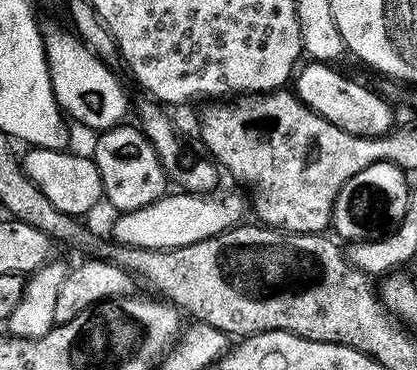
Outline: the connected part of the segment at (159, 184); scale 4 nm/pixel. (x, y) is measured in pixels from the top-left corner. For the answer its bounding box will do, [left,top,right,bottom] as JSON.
[93,125,169,213]

